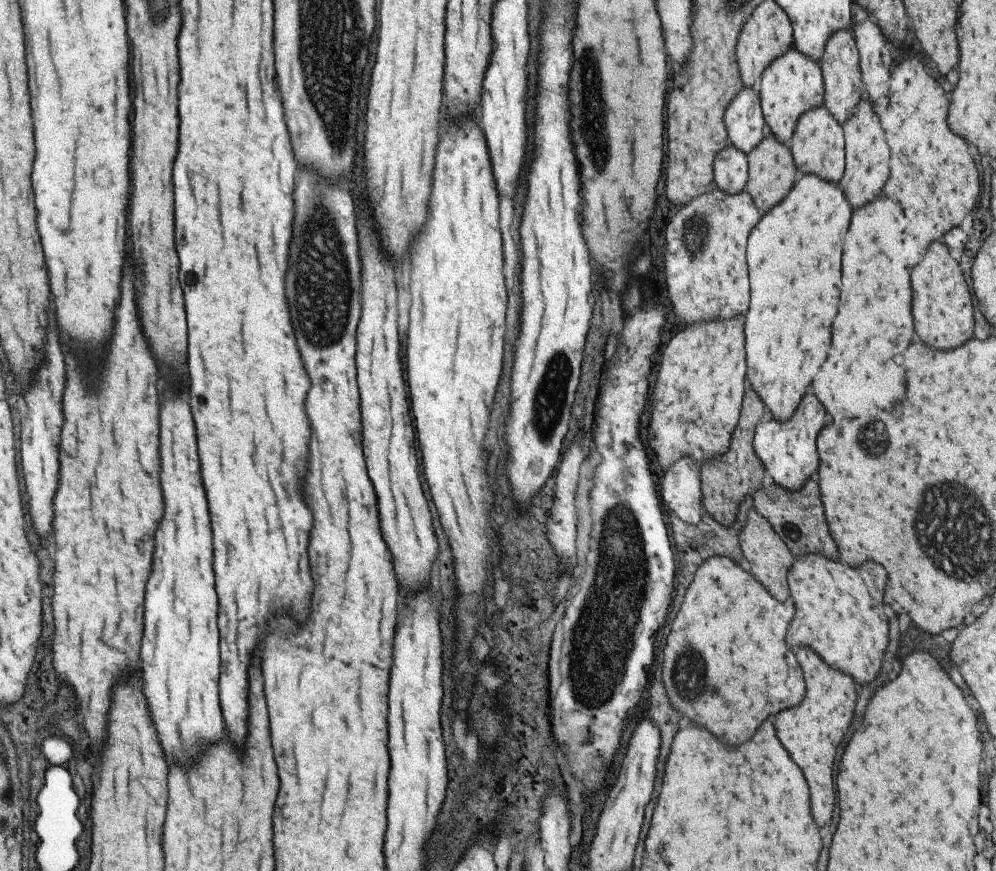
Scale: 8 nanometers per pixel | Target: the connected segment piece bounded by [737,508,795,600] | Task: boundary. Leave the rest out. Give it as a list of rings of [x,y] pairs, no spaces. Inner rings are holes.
[[[753,508],[747,512],[745,524],[739,530],[737,540],[740,544],[741,554],[745,561],[744,566],[747,572],[753,574],[753,578],[765,586],[765,590],[775,598],[775,600],[785,600],[787,598],[786,577],[789,572],[789,564],[793,562],[794,556],[789,552],[788,547],[773,532],[767,520],[763,519]]]

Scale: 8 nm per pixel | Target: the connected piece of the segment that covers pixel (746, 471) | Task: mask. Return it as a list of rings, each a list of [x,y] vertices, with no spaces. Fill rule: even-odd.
[[[751,388],[745,390],[742,398],[743,406],[741,406],[741,414],[738,417],[739,422],[731,432],[727,449],[721,456],[715,456],[698,466],[701,479],[701,509],[725,528],[733,524],[733,518],[737,514],[737,504],[743,499],[743,496],[750,495],[751,492],[755,492],[757,488],[762,486],[764,471],[764,467],[752,448],[753,430],[766,416],[764,405],[761,398],[757,396],[757,392],[753,392]]]

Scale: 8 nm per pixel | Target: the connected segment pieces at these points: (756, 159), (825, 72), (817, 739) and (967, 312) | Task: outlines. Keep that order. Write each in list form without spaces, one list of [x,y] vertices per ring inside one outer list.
[[[768,132],[757,142],[755,148],[751,148],[747,152],[746,160],[748,178],[744,191],[751,196],[755,208],[761,214],[765,214],[773,204],[777,204],[777,202],[781,202],[781,198],[785,198],[785,194],[789,192],[789,188],[793,187],[799,173],[793,163],[788,146],[777,142],[777,138]]]
[[[851,29],[837,30],[837,32],[833,32],[832,36],[829,36],[829,40],[825,40],[821,59],[818,60],[823,82],[822,105],[839,122],[839,125],[843,124],[851,114],[854,114],[853,110],[857,106],[857,100],[866,97],[857,54]]]
[[[809,648],[797,650],[797,662],[803,670],[805,678],[805,698],[797,708],[783,710],[775,716],[775,732],[781,746],[789,752],[791,760],[801,768],[807,786],[809,786],[809,802],[811,814],[817,826],[825,826],[833,814],[833,762],[839,742],[843,740],[847,726],[853,716],[855,706],[855,686],[853,680],[827,664],[821,662],[815,652]]]
[[[931,242],[927,254],[923,256],[923,260],[911,270],[911,312],[913,312],[913,326],[915,326],[915,334],[917,338],[929,346],[931,350],[953,350],[957,346],[961,346],[965,340],[969,340],[973,336],[973,304],[971,304],[971,294],[965,284],[961,268],[957,266],[957,262],[949,256],[949,250],[939,244],[939,242]]]

